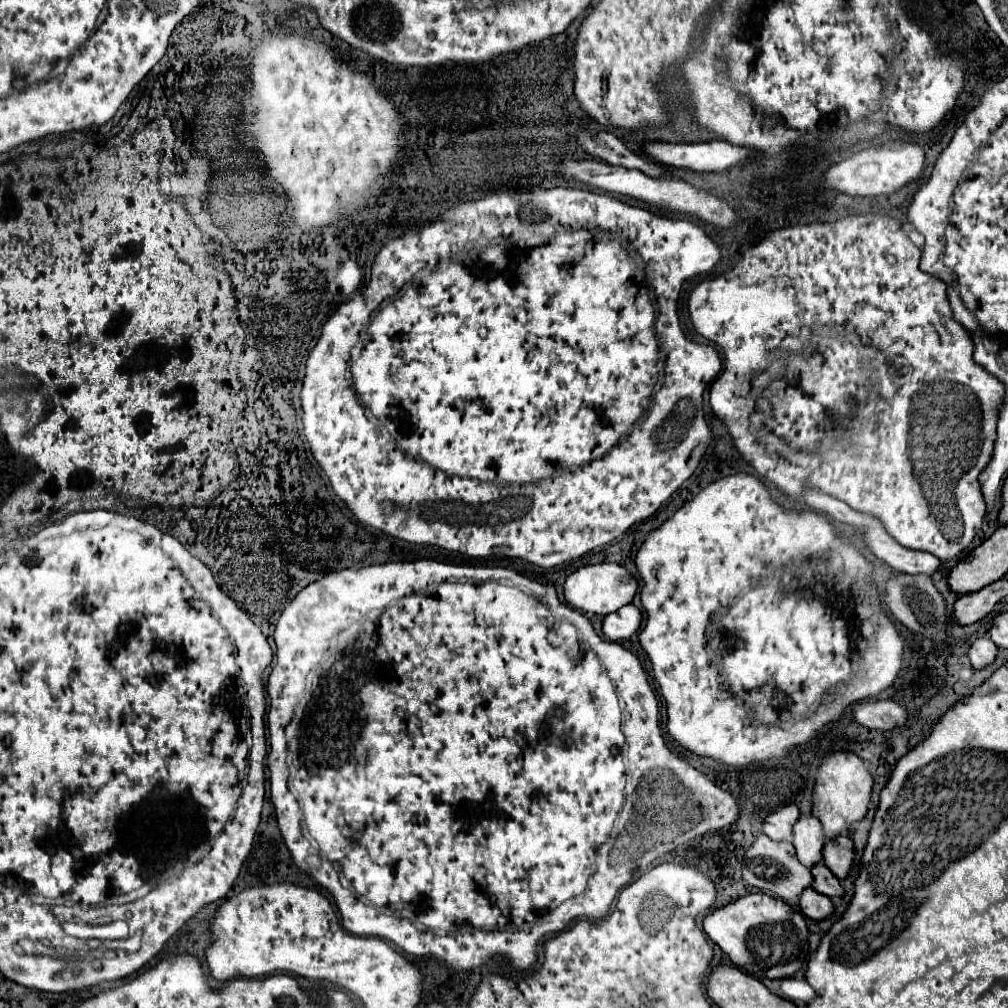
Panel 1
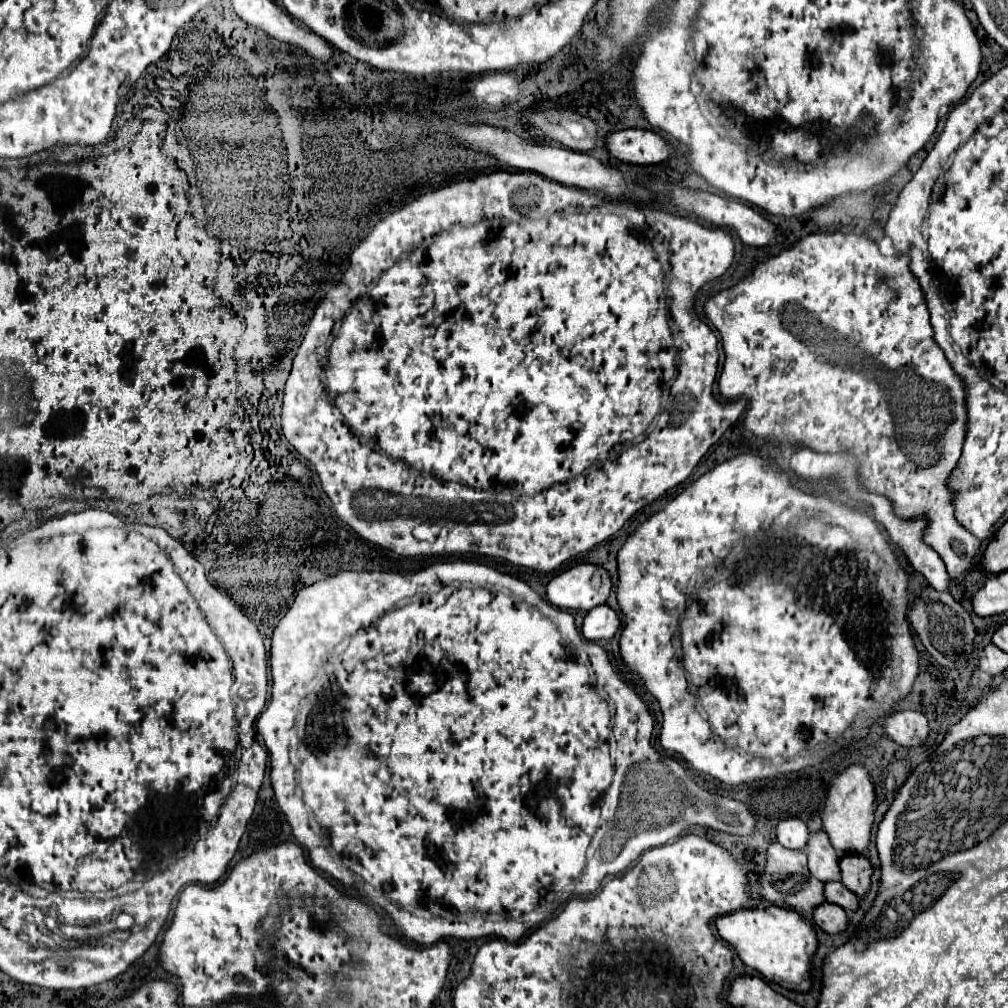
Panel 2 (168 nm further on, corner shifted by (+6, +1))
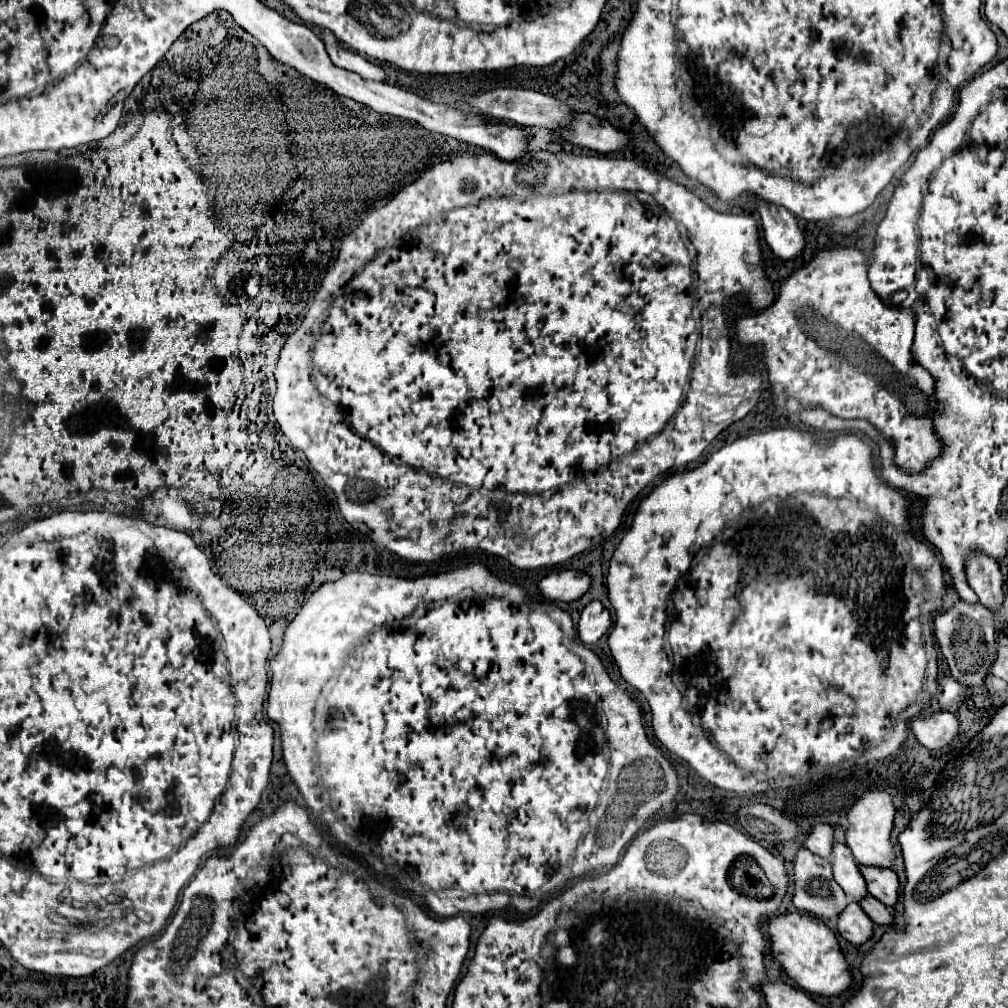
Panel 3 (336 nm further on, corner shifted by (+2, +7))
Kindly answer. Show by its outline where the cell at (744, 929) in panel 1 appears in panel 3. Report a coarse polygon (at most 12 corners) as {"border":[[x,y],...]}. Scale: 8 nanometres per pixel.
{"border":[[788,912],[766,930],[774,958],[806,992],[852,986],[834,932]]}

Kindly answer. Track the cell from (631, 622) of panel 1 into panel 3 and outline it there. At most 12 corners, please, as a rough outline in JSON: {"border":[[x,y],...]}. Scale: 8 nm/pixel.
{"border":[[590,602],[580,614],[578,638],[598,642],[610,628],[610,612]]}

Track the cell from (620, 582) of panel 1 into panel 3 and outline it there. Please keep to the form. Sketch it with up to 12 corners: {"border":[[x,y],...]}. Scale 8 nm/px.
{"border":[[578,570],[552,572],[538,582],[550,602],[572,602],[590,588]]}

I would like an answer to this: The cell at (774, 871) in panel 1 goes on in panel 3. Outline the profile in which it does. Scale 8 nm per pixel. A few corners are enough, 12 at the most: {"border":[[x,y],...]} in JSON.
{"border":[[802,848],[794,864],[794,906],[836,920],[848,898],[832,864]]}

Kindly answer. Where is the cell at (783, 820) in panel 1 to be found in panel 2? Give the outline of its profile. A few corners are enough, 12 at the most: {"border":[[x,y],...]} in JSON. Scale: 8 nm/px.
{"border":[[784,818],[776,826],[776,840],[802,850],[810,836],[800,818]]}

